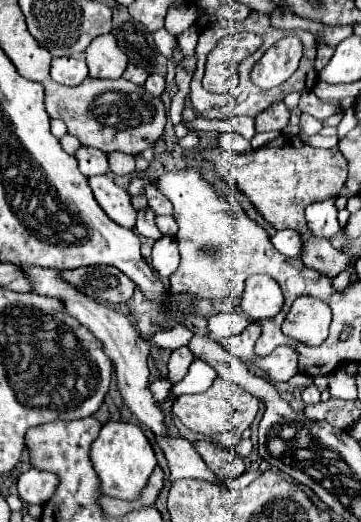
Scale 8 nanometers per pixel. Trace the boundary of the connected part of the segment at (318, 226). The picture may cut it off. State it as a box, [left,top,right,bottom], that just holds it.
[307,197,341,239]

